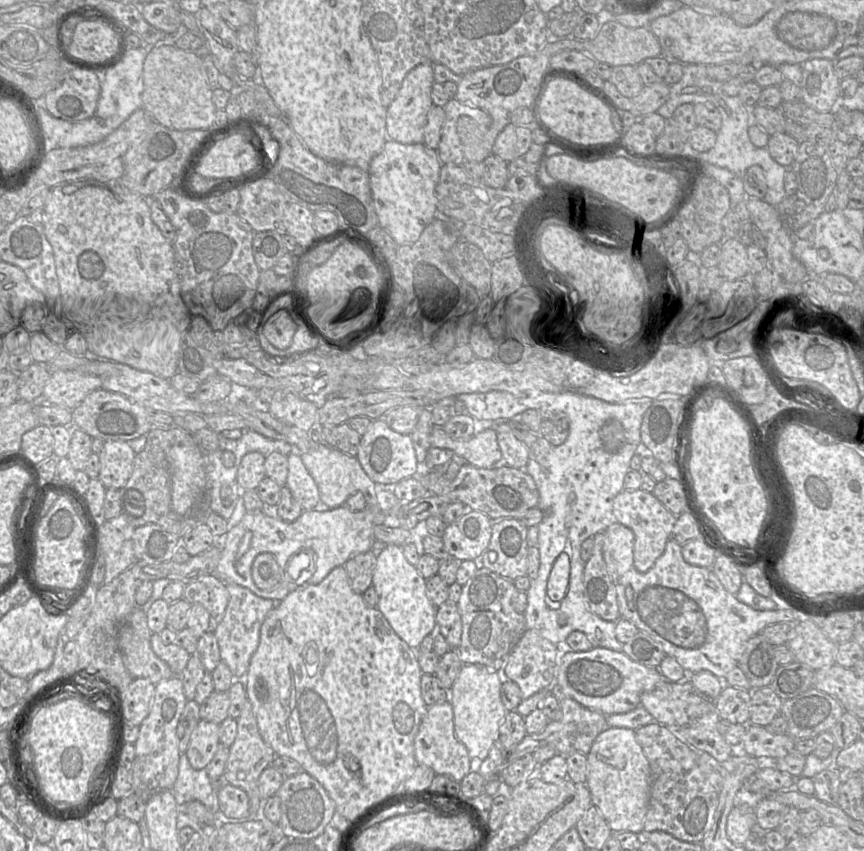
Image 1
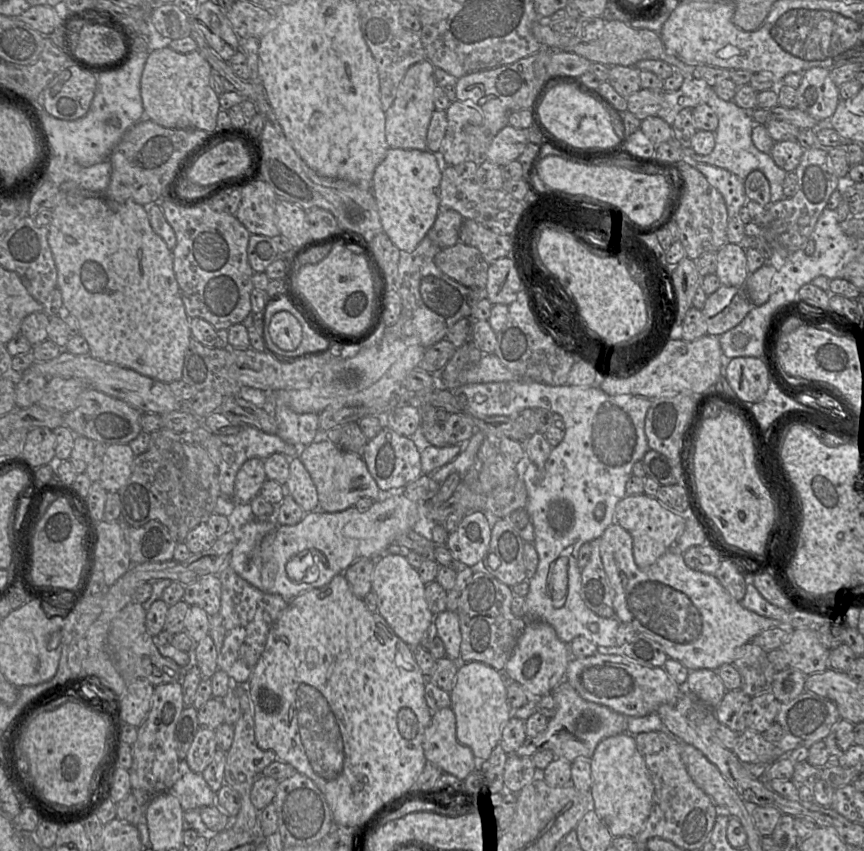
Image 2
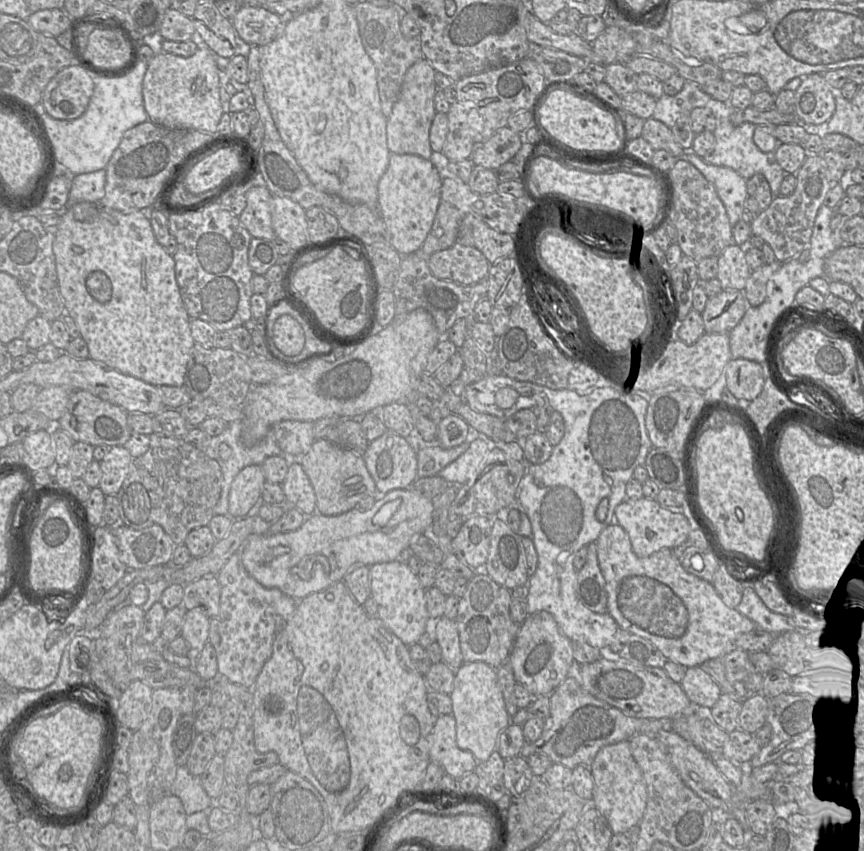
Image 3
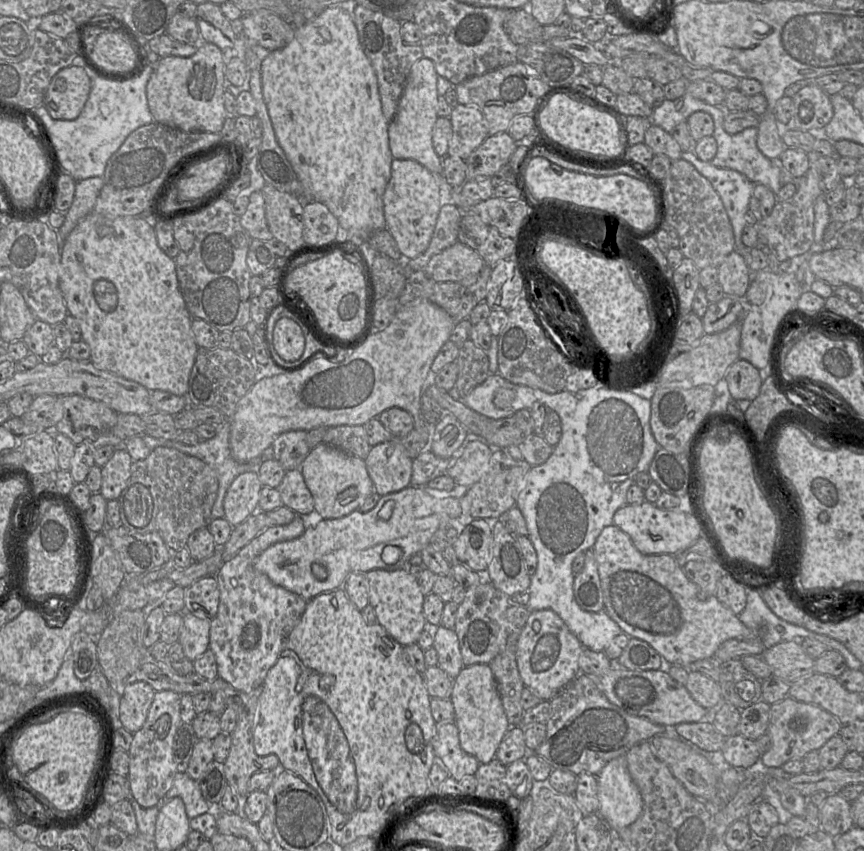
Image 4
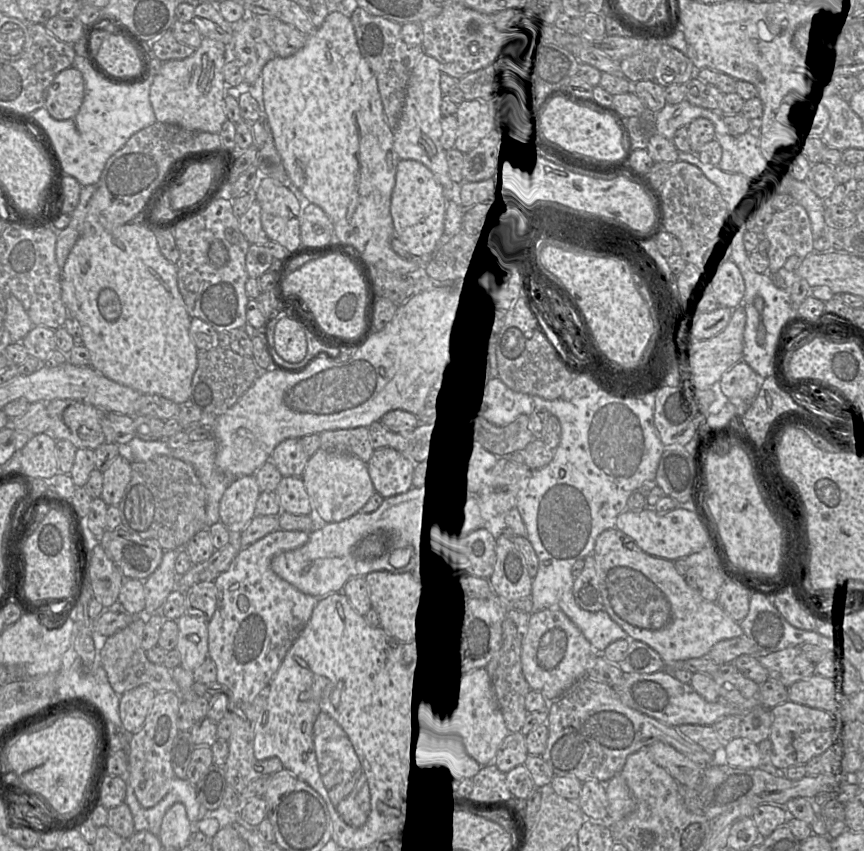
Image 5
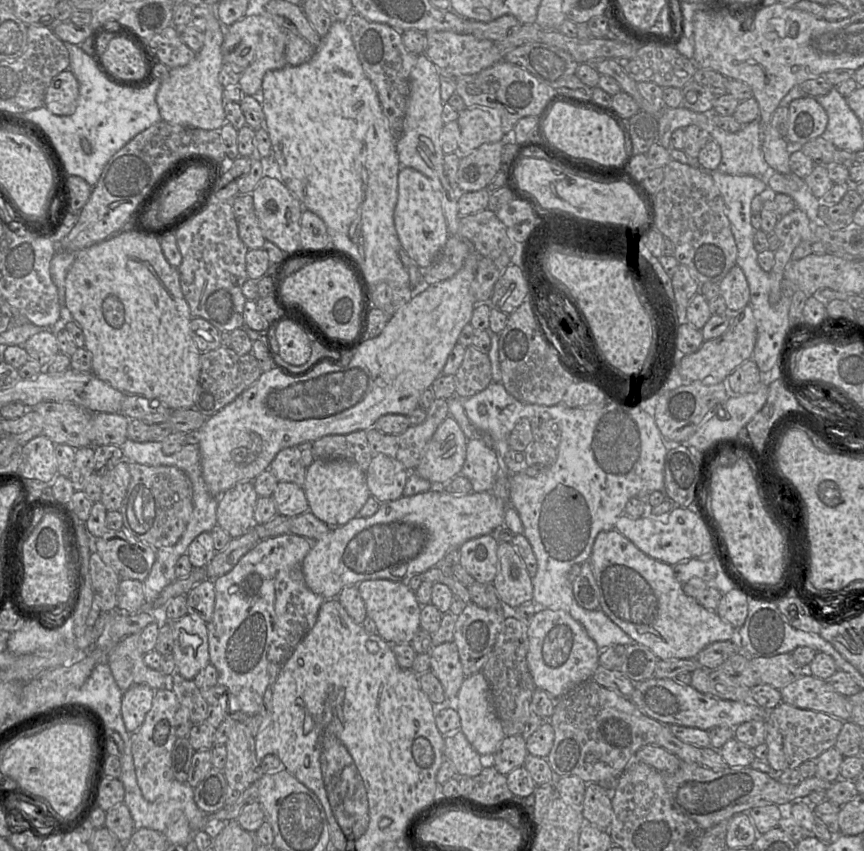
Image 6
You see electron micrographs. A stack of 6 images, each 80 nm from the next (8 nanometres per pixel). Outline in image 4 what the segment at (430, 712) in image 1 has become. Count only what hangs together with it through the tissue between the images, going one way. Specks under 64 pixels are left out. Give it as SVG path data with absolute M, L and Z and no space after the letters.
M455 722L436 723L434 739L436 760L457 781L475 775L480 763L476 757L466 753L460 746L459 732Z

